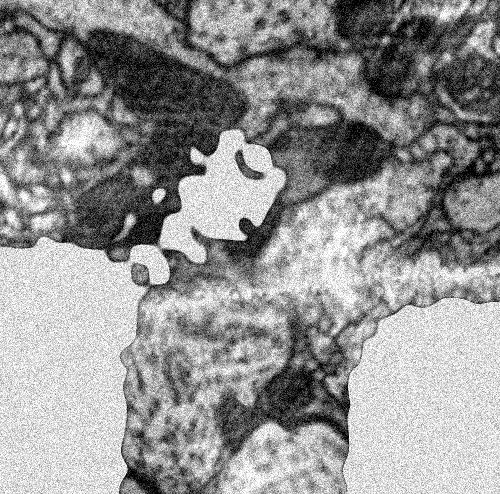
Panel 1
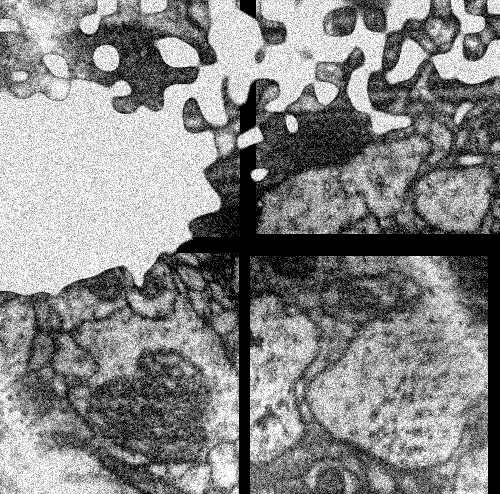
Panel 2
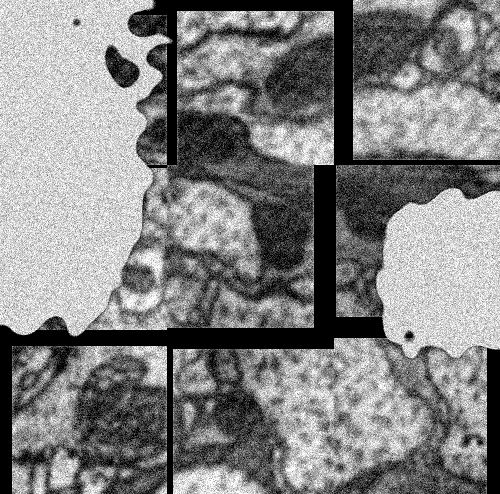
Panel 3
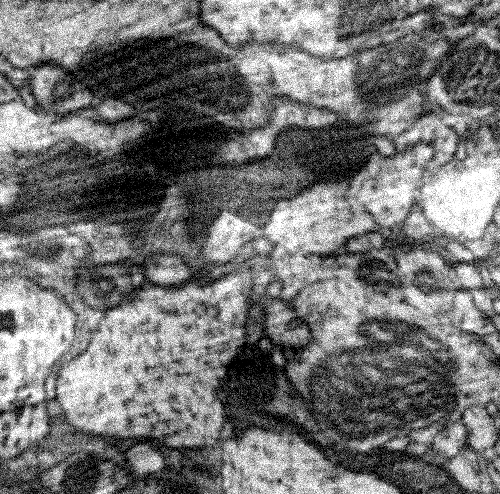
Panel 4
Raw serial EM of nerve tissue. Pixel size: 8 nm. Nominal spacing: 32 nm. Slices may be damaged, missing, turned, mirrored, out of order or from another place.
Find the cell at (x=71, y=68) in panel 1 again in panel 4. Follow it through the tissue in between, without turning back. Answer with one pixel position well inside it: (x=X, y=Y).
(x=57, y=94)

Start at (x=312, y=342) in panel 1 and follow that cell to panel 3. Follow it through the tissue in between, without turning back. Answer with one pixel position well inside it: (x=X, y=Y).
(x=198, y=381)

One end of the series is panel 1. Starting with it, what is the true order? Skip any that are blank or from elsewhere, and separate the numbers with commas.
1, 4, 2, 3

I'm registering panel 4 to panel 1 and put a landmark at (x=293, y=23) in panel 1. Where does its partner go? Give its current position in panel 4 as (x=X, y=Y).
(x=291, y=27)

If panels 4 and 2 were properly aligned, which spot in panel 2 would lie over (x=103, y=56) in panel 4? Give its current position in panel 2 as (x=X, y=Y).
(x=81, y=39)

